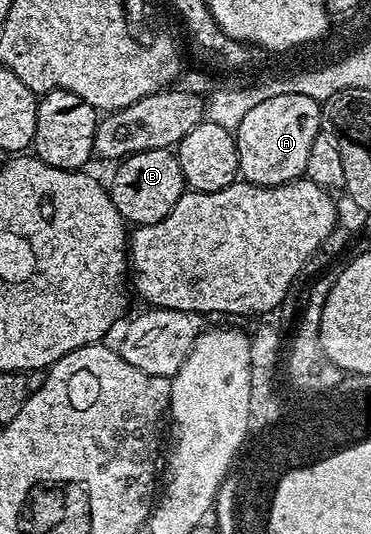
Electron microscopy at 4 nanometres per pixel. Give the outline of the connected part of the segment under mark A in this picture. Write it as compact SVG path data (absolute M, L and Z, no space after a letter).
M277 96L260 102L255 109L248 110L235 130L237 141L237 170L240 178L246 183L254 183L256 187L274 187L300 179L307 169L307 157L311 153L311 145L315 137L323 130L323 107L320 102L307 96Z

